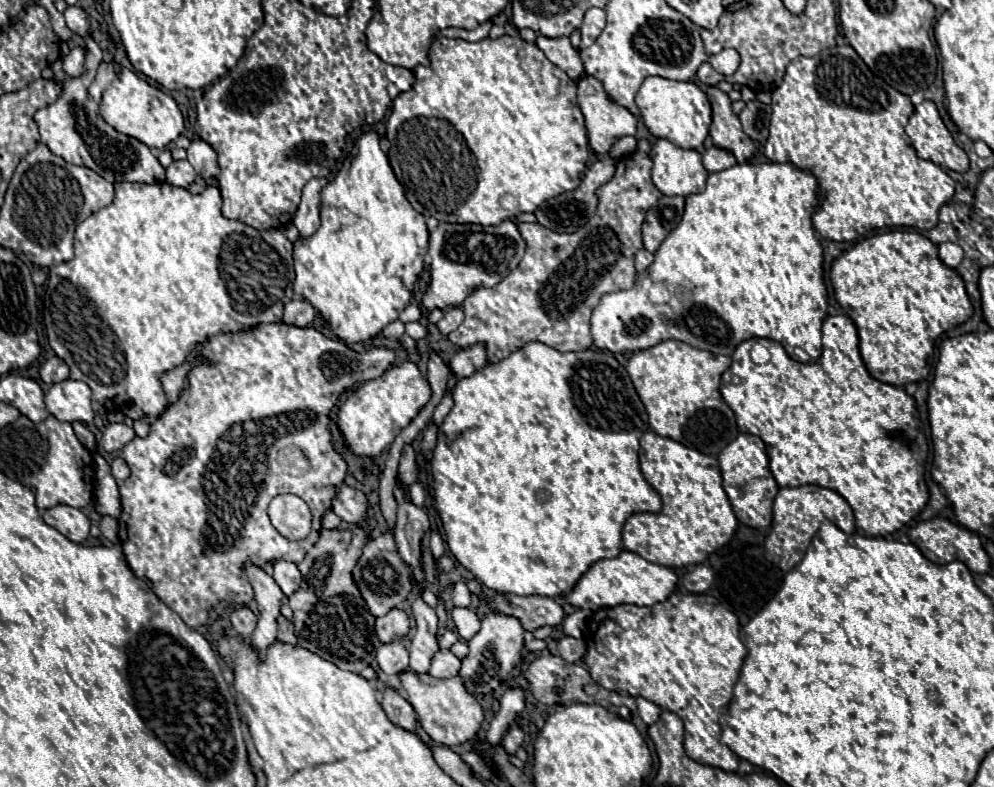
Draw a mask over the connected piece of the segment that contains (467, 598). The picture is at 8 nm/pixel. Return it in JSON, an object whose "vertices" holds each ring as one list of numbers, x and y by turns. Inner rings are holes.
{"vertices":[[455,583,453,591,451,591,451,599,453,599,453,605,467,607,471,603,471,593,469,593,467,585,465,583]]}

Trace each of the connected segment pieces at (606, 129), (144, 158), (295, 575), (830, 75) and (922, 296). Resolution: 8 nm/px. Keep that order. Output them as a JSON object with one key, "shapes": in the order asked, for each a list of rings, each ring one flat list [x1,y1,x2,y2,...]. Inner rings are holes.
{"shapes":[[[583,75,579,81,579,91,577,91,577,99,579,99,579,107,585,115,585,127,587,127,587,137,589,137,589,145,597,151,597,153,609,153,609,149,613,147,613,143,625,135,635,135,637,129,637,117,623,105,615,103,603,89,603,85,591,77,591,75]],[[57,59,51,65,53,73,59,75,63,81,63,93,61,97,35,113,35,123,41,133,41,141,59,157,63,157,71,165,85,165,99,173,103,179,111,183,121,181,139,181,139,183,161,183,165,181,165,167,159,163,159,159,151,153,147,145,141,141,127,137,123,133,117,133,111,125,103,121,99,115,99,105,89,95,87,87,81,83,81,79,65,79,61,69,61,59]],[[283,559,273,563,273,579,277,581,277,585,287,597,293,595,301,585,301,573,297,565,291,561,283,561]],[[851,45,823,49,813,57,793,59,787,65,783,83,771,95,771,109,765,155,769,161,793,163,803,171,809,169,817,177,823,205,813,213,813,227,823,239,857,241,874,229,933,229,937,225,939,207,951,201,955,181,933,161,917,157,903,129,913,115,909,97,875,77]],[[885,231,885,233,877,233,873,237,865,237,861,241,857,241,849,251,841,253,833,265,831,265,831,271,829,271,829,277,831,277,831,285,835,289,835,299,837,303,845,309,845,313,853,319,855,327,857,327,857,335,859,335,859,351,861,351,861,359,865,363,865,367,869,369,869,373,877,379,877,381,883,381,883,383,889,383,889,385,903,385,903,383,909,383,909,381,917,381,919,379,919,369,923,369,927,365,927,359,929,355,933,355,933,349,935,349,935,341,951,331,955,325,961,325,965,323,971,315,973,315,973,307,971,307,971,301,967,297,967,291,965,291,965,285,963,285,963,279,951,269,947,267,939,257,937,257,937,247,923,235,915,233,915,231]]]}

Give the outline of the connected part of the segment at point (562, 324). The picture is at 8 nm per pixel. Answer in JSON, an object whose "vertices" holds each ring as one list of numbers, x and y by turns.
{"vertices":[[641,139,637,149,629,155,617,159,617,171,611,181,597,189,599,205,595,215,575,233,555,233,539,223,519,223,519,233,525,241,525,255,515,271,511,271,499,285,491,289,477,289,463,301,465,321,449,333,449,341,467,347,473,343,485,343,489,361,501,361,513,351,521,349,529,341,541,341,557,351,583,351,593,345,589,321,591,311,605,293,617,289,631,289,635,283,635,253,643,247,641,225,645,221,645,211,661,199,661,191,651,181,651,151,653,143]]}

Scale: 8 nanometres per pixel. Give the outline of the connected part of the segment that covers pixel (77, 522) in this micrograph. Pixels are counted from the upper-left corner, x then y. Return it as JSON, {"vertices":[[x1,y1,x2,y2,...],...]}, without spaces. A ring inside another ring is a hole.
{"vertices":[[55,505,45,509,43,519,47,525,63,533,69,541,81,543,89,535,89,519,81,509,75,509,69,505]]}

